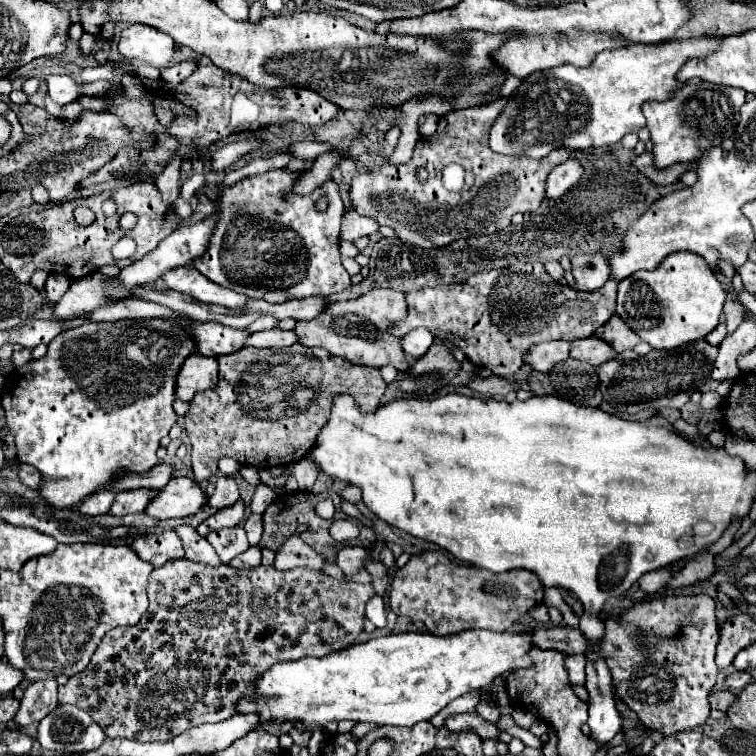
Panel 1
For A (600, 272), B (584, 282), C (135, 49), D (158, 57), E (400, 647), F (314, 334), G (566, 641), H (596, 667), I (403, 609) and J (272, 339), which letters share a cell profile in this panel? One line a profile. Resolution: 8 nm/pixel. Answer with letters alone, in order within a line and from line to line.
A B
C D
E
F
G
H
I
J

